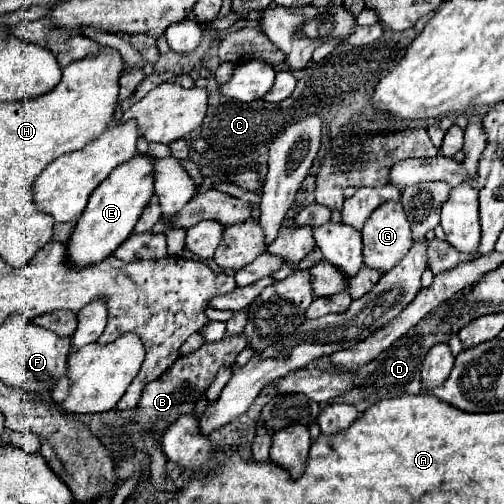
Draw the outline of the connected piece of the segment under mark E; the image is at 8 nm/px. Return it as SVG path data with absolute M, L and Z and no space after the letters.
M136 155L132 161L120 165L108 175L108 181L92 193L92 201L88 201L88 209L80 215L76 229L68 241L68 249L72 249L72 257L80 261L80 265L88 265L88 261L100 261L100 257L108 257L120 243L132 235L144 207L154 197L154 157Z

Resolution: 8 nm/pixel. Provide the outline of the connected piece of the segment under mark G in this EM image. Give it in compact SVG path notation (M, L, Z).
M396 201L380 205L362 227L364 265L382 273L390 271L412 245L410 223Z

